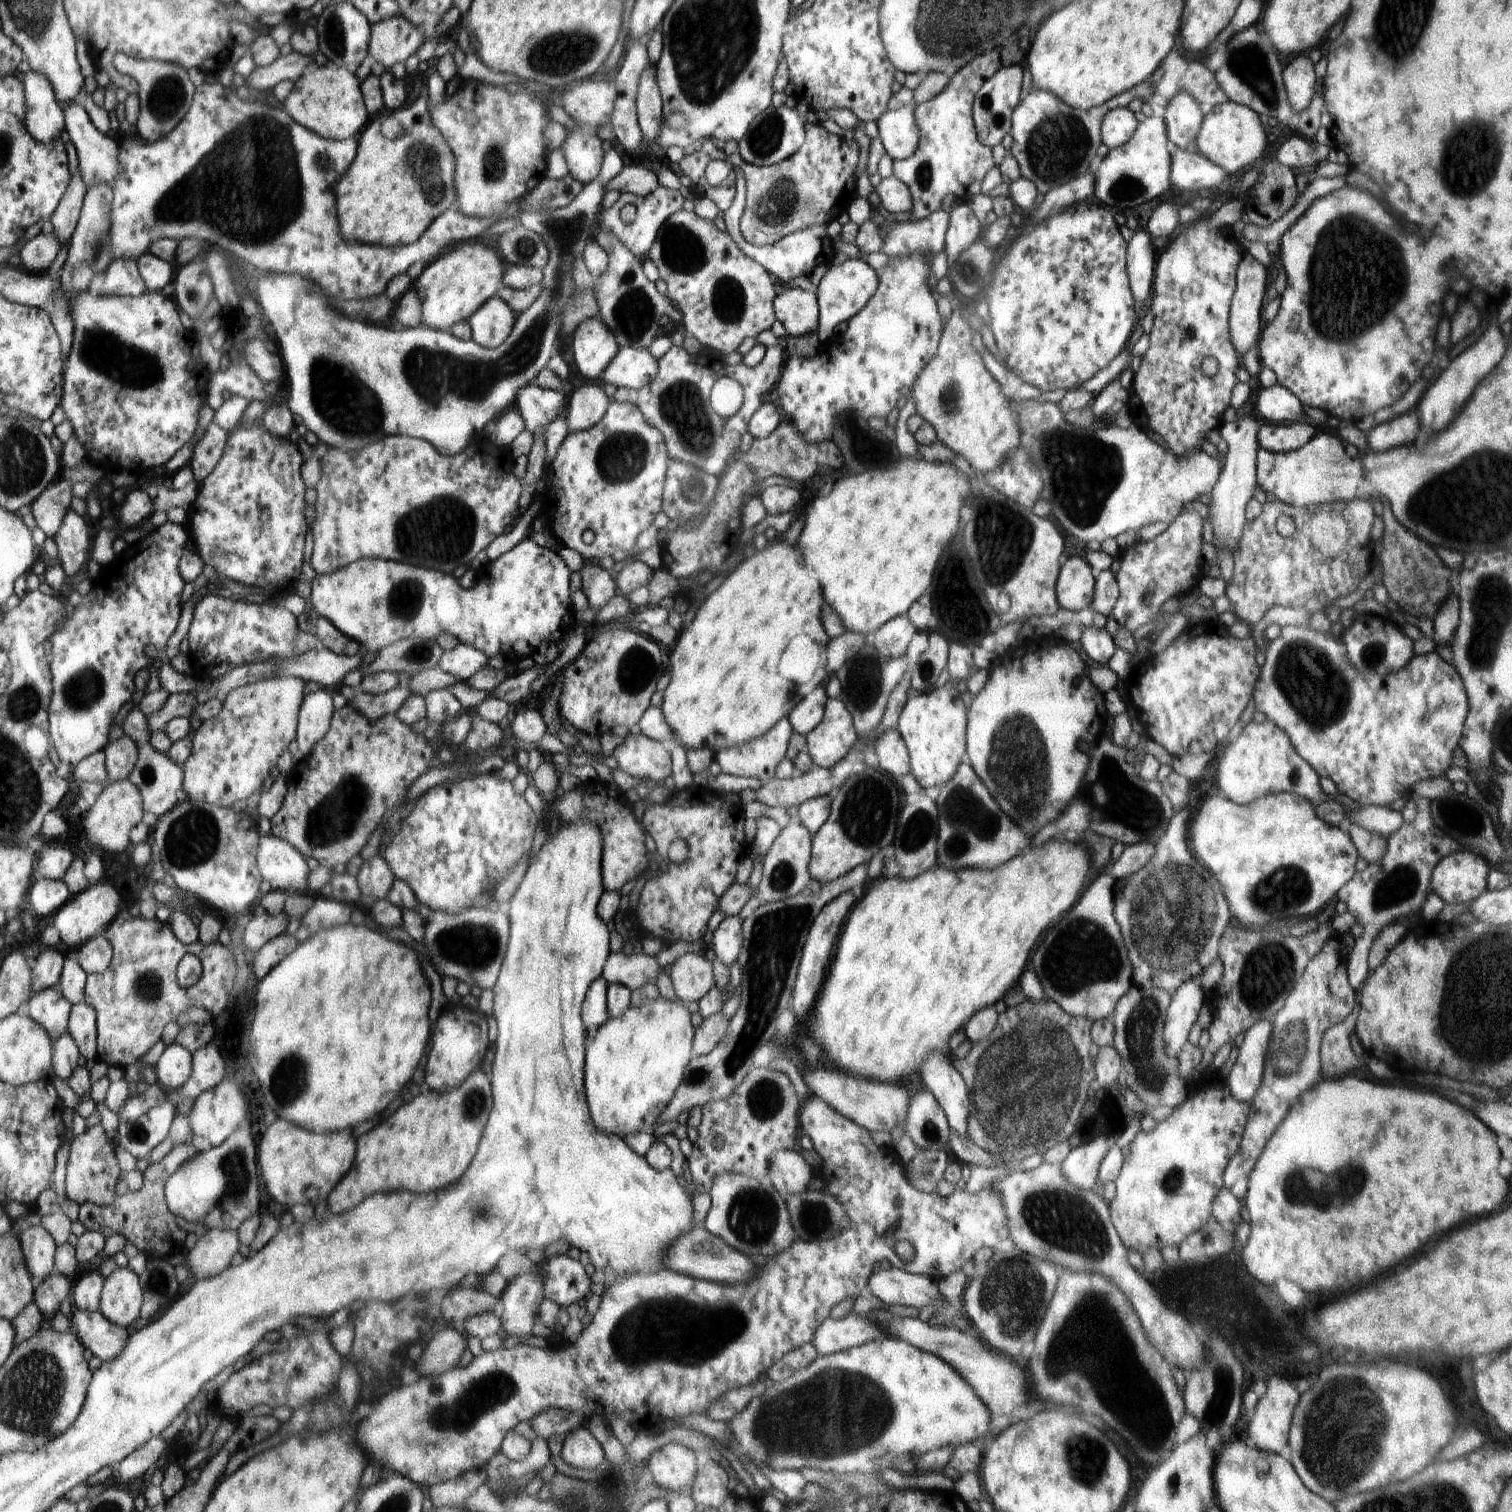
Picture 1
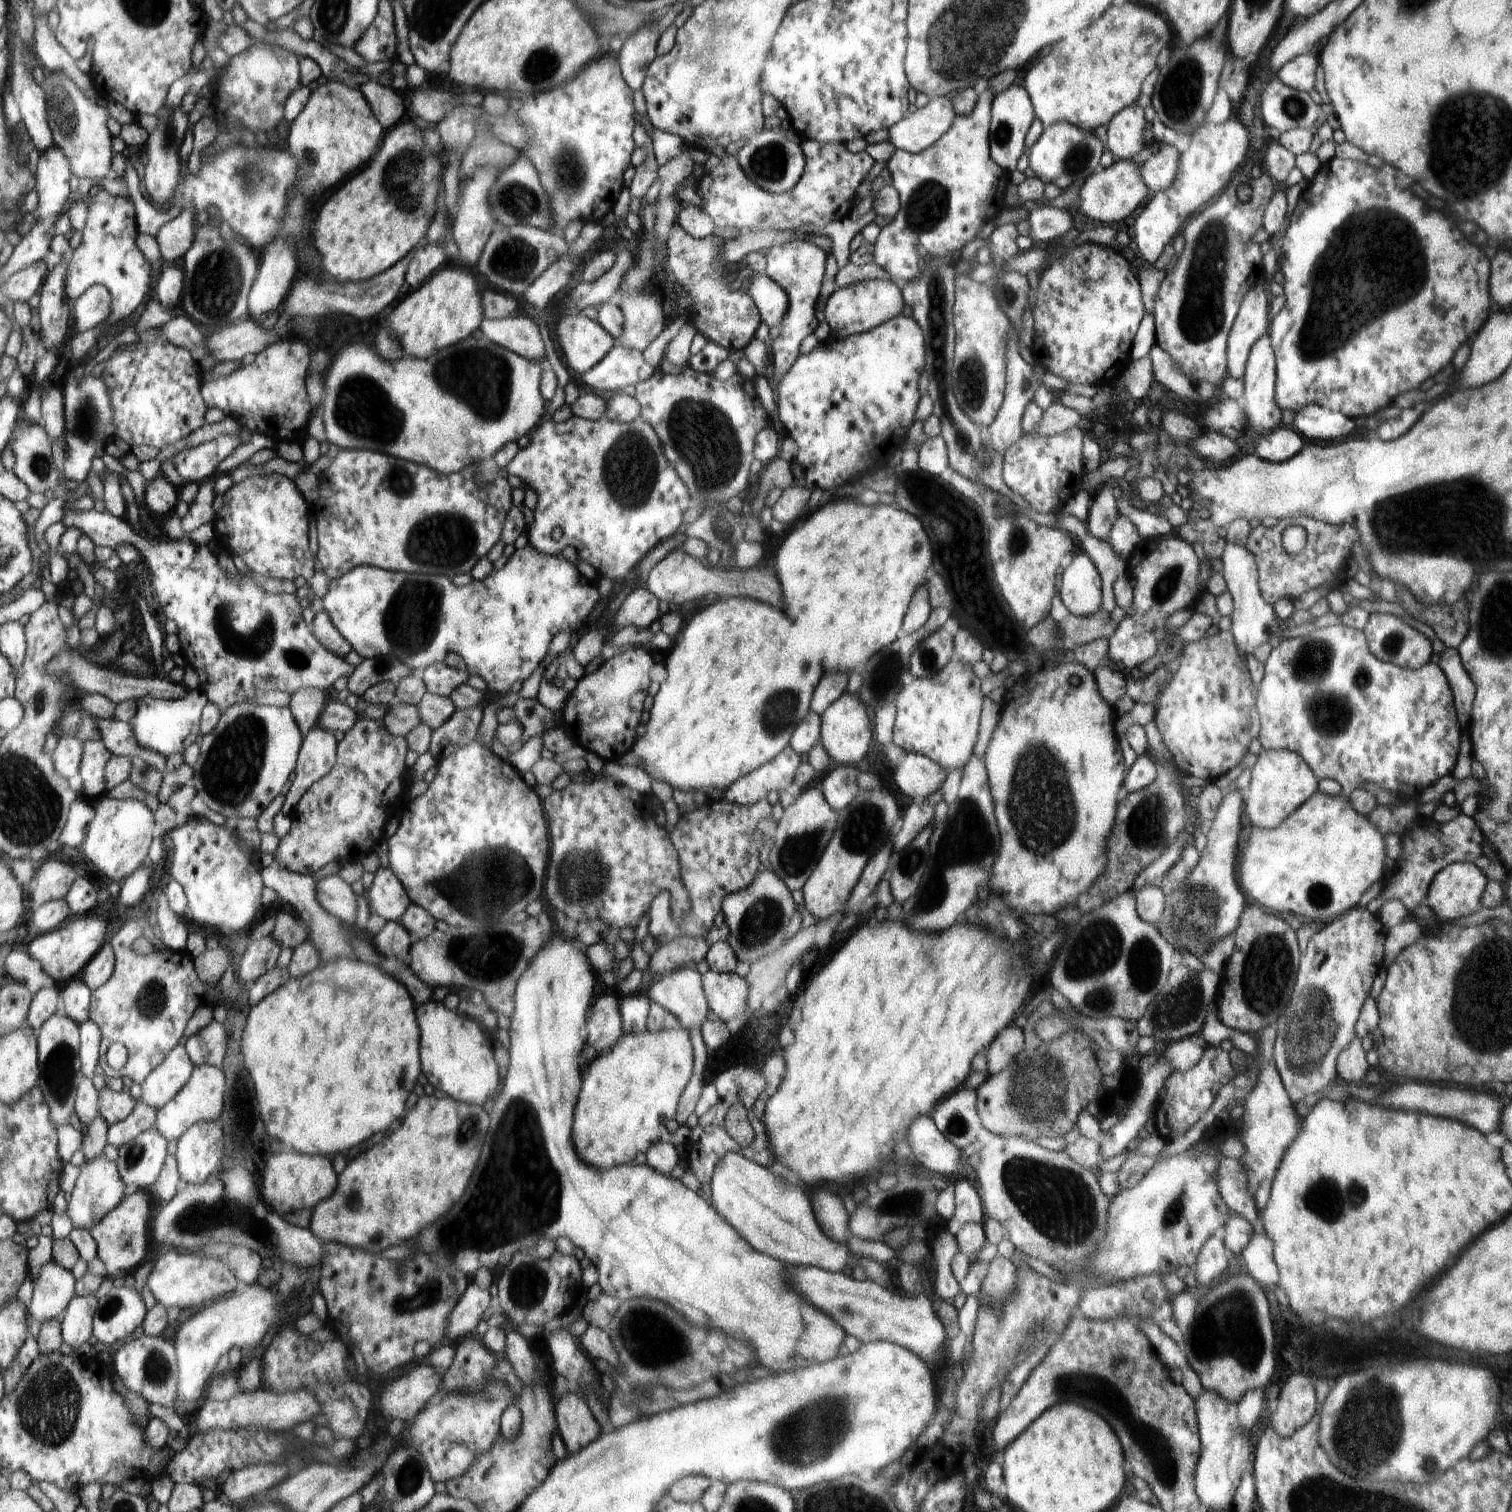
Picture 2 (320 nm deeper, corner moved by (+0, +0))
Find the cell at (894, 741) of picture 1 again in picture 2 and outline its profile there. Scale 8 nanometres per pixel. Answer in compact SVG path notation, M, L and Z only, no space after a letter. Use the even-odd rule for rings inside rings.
M905 752L903 761L893 768L892 785L897 785L906 796L926 800L940 789L949 771L941 764L920 753Z

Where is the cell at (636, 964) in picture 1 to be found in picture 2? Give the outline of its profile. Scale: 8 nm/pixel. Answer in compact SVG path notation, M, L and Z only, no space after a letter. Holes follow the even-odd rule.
M688 966L684 969L658 976L645 993L650 1000L668 1009L668 1012L671 1012L675 1017L679 1017L682 1022L682 1028L687 1030L691 1027L700 1029L702 1022L707 1020L706 1014L711 1009L709 1000L705 996L703 977L694 966Z

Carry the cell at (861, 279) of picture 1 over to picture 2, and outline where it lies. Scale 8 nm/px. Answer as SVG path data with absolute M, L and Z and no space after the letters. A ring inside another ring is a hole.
M875 279L853 283L829 296L826 302L825 320L838 336L847 337L862 334L882 323L896 319L904 308L904 301L894 281Z

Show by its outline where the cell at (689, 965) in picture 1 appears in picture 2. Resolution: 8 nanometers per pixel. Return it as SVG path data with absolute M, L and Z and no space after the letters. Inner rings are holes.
M707 970L703 977L705 996L712 1012L722 1022L742 1016L749 1008L749 984L737 973L717 973Z

